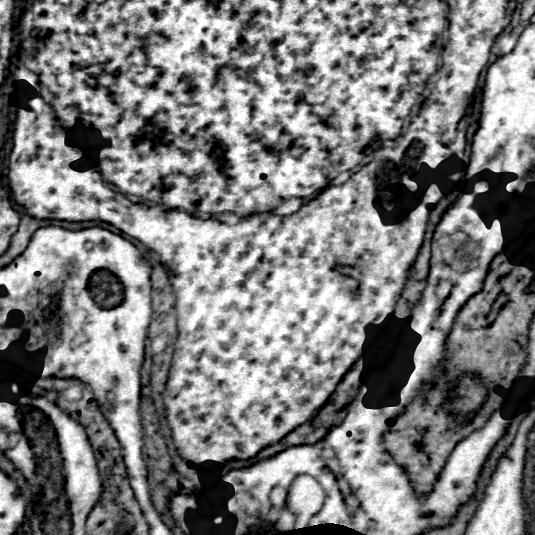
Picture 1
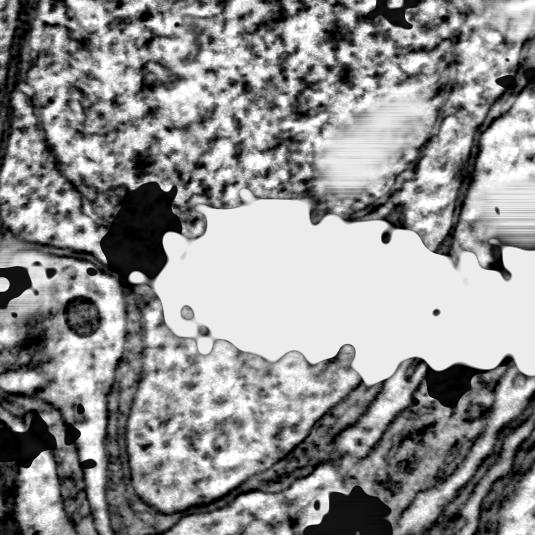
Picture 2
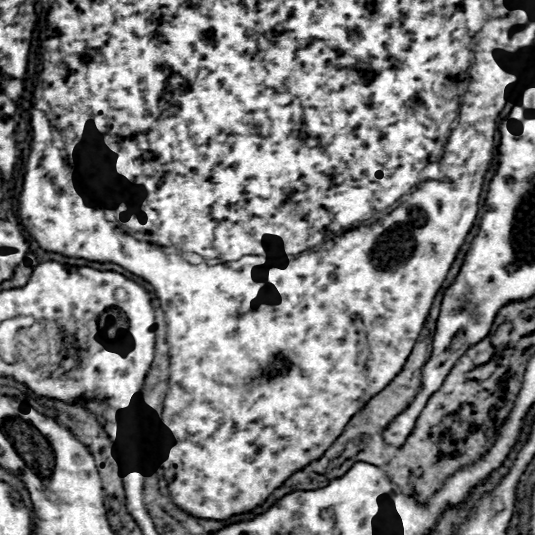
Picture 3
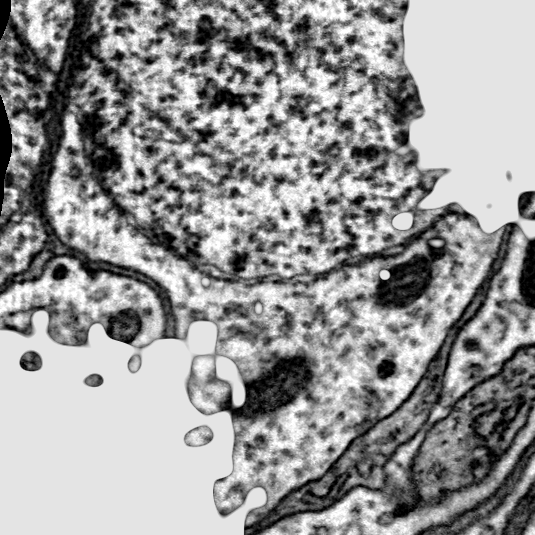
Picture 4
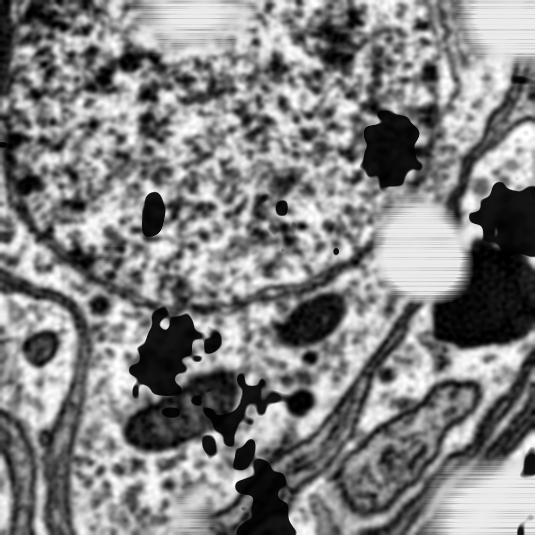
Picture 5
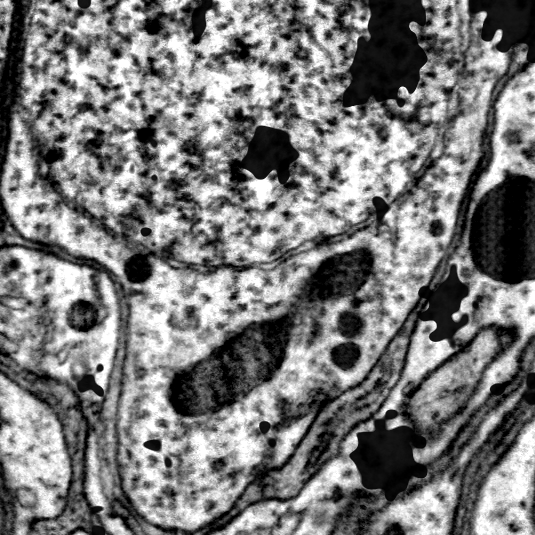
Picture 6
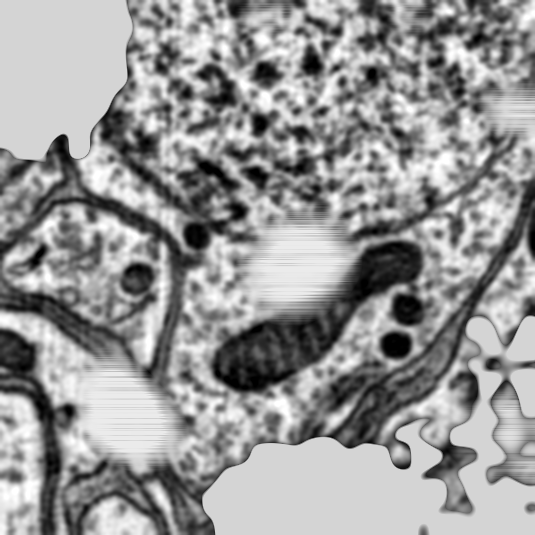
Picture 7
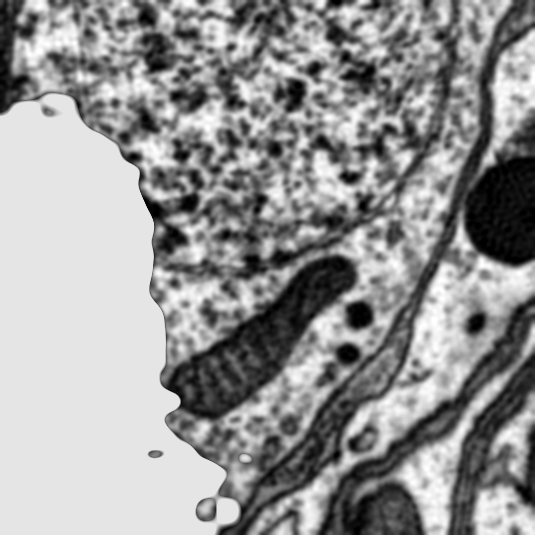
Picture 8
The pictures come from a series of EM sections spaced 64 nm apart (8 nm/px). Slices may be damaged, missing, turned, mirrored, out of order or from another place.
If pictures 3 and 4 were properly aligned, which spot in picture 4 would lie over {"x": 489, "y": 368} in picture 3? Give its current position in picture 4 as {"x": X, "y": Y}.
{"x": 495, "y": 406}

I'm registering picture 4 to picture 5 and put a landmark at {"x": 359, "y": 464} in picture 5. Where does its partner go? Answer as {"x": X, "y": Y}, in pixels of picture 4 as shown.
{"x": 446, "y": 432}

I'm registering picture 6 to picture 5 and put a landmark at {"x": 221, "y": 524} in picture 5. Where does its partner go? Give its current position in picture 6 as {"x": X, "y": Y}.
{"x": 276, "y": 479}

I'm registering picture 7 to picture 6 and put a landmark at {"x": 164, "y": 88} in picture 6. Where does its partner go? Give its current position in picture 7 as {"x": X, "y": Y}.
{"x": 238, "y": 59}

